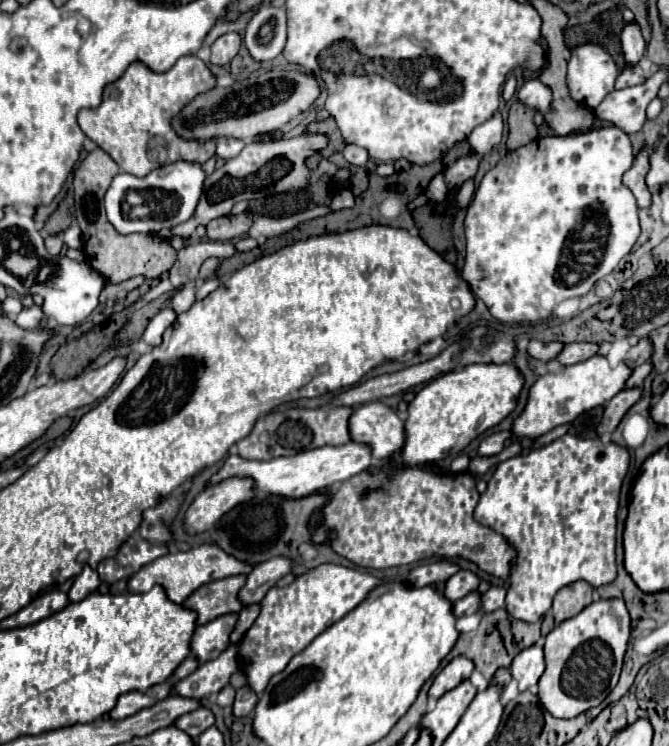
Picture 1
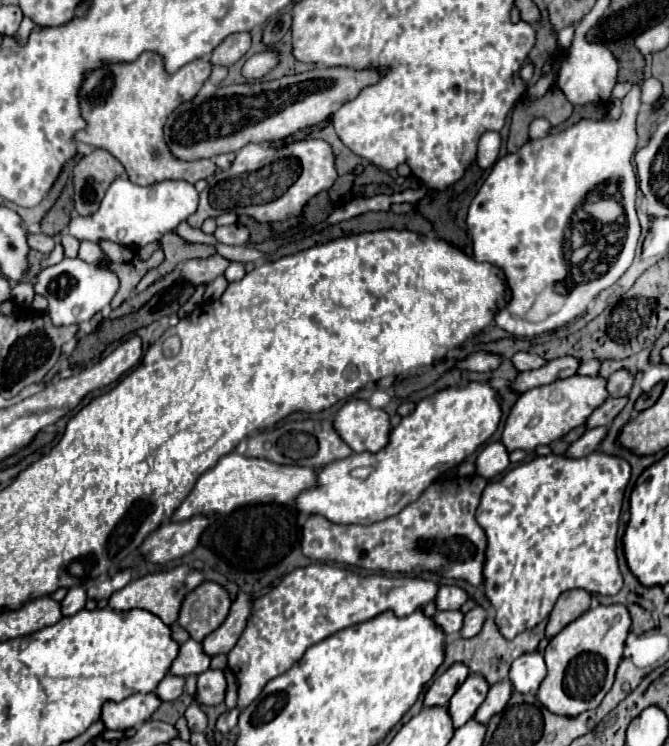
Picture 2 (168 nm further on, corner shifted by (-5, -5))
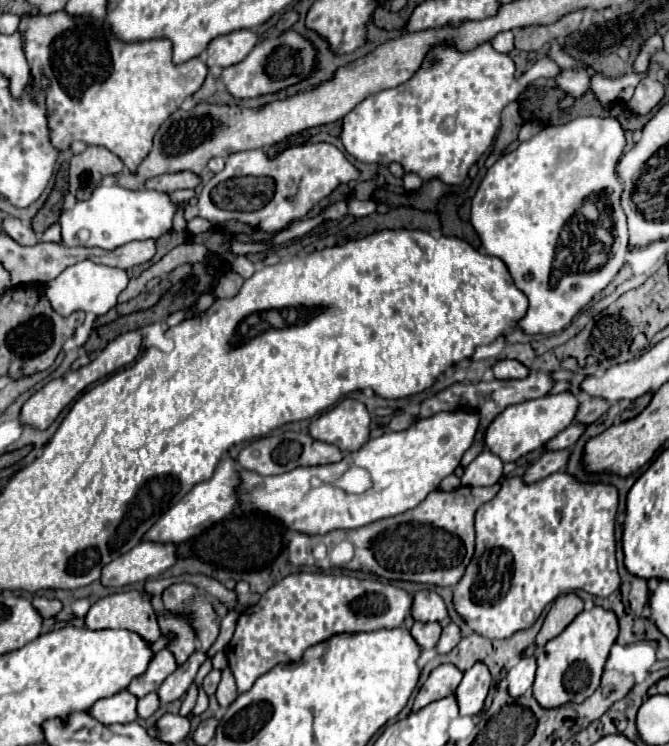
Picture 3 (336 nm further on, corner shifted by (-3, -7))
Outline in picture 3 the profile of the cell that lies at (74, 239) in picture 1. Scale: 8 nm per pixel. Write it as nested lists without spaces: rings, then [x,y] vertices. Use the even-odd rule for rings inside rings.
[[[118,184],[98,186],[90,200],[78,200],[72,210],[64,210],[60,216],[62,244],[67,247],[83,246],[114,250],[132,240],[160,238],[172,230],[172,216],[176,206],[168,194],[156,190],[126,190]]]

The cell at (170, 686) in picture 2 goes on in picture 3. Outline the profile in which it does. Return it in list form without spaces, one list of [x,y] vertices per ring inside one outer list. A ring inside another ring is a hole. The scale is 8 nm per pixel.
[[[152,692],[152,694],[146,694],[144,698],[138,700],[138,718],[140,718],[140,720],[150,718],[150,716],[158,710],[158,706],[160,706],[158,696],[156,696],[154,692]]]

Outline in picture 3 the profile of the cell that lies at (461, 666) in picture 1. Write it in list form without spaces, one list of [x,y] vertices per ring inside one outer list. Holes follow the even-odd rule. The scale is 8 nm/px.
[[[442,664],[438,668],[434,668],[430,672],[428,680],[418,690],[412,710],[416,712],[416,710],[428,706],[430,702],[436,702],[440,698],[450,696],[458,688],[460,680],[462,680],[462,672],[454,664]]]

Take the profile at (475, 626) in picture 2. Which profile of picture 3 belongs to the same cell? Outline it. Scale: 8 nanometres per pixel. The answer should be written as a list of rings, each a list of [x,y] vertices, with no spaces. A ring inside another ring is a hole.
[[[448,624],[448,626],[442,630],[442,636],[440,636],[440,640],[438,640],[438,652],[440,652],[440,654],[450,652],[460,640],[462,640],[462,636],[460,636],[458,626]]]

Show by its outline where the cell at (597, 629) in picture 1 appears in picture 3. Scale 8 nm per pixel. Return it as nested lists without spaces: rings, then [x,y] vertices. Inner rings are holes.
[[[594,606],[592,610],[582,610],[566,626],[566,630],[562,634],[558,634],[542,650],[536,652],[538,670],[536,670],[536,680],[534,680],[532,692],[534,692],[534,698],[538,700],[538,704],[542,708],[556,708],[556,706],[566,704],[566,702],[584,702],[600,686],[604,664],[606,664],[606,658],[608,658],[612,644],[616,642],[616,636],[618,636],[618,620],[616,620],[616,614],[612,610],[604,610],[600,606]]]

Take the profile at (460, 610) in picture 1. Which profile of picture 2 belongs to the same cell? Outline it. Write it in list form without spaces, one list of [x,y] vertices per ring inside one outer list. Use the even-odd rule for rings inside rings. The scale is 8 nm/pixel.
[[[450,610],[450,612],[436,612],[434,616],[436,624],[440,624],[444,628],[446,634],[452,634],[452,632],[458,632],[464,624],[464,614],[460,610]]]

